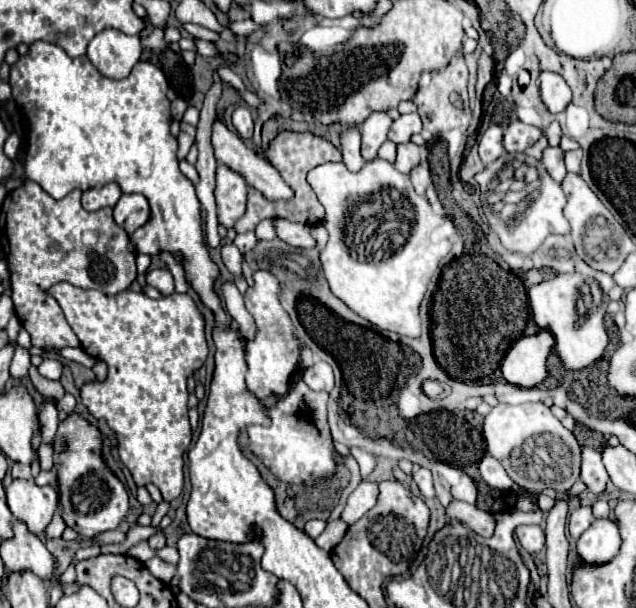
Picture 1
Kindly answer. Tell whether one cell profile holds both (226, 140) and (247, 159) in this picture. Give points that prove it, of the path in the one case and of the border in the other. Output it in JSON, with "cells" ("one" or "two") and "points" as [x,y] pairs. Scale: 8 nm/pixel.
{"cells":"one","points":[[239,148]]}

